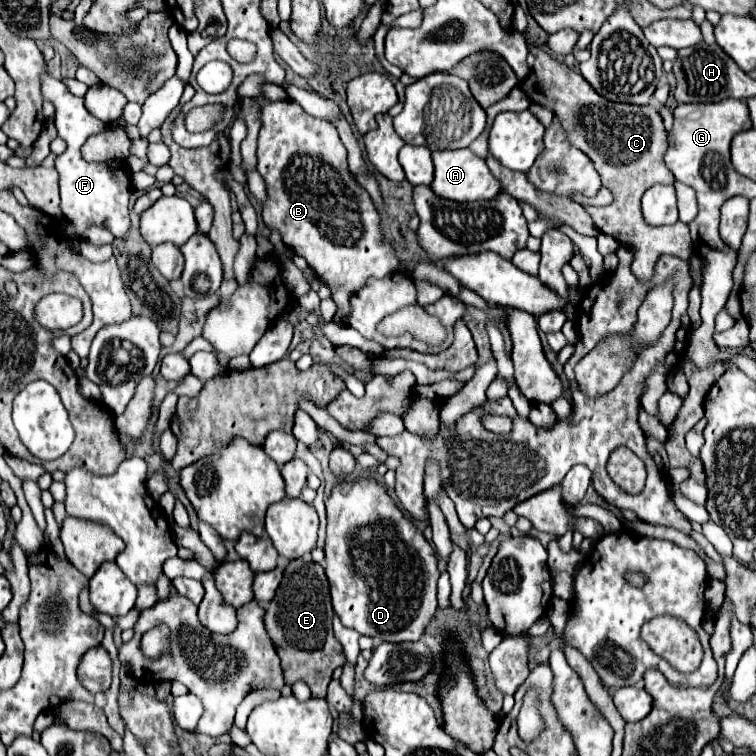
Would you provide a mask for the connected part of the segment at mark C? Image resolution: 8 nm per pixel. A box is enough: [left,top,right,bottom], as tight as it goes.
[519,48,693,280]

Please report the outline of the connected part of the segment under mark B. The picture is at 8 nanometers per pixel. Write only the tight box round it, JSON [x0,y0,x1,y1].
[255,96,401,324]

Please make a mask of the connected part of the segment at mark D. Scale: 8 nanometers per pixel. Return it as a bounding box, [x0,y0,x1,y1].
[325,480,439,642]

